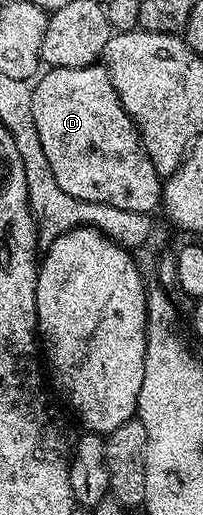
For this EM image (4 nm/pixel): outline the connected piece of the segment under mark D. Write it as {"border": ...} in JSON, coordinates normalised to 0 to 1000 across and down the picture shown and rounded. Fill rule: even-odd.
{"border":[[[473,122],[374,134],[236,132],[227,140],[167,159],[153,175],[163,239],[182,239],[182,262],[202,262],[222,309],[241,309],[241,324],[261,324],[261,340],[281,346],[300,371],[340,371],[340,379],[419,386],[438,394],[596,402],[596,410],[759,416],[759,406],[788,404],[803,386],[803,351],[754,324],[744,303],[704,289],[655,231],[616,208],[596,208],[522,134],[502,124]]]}

